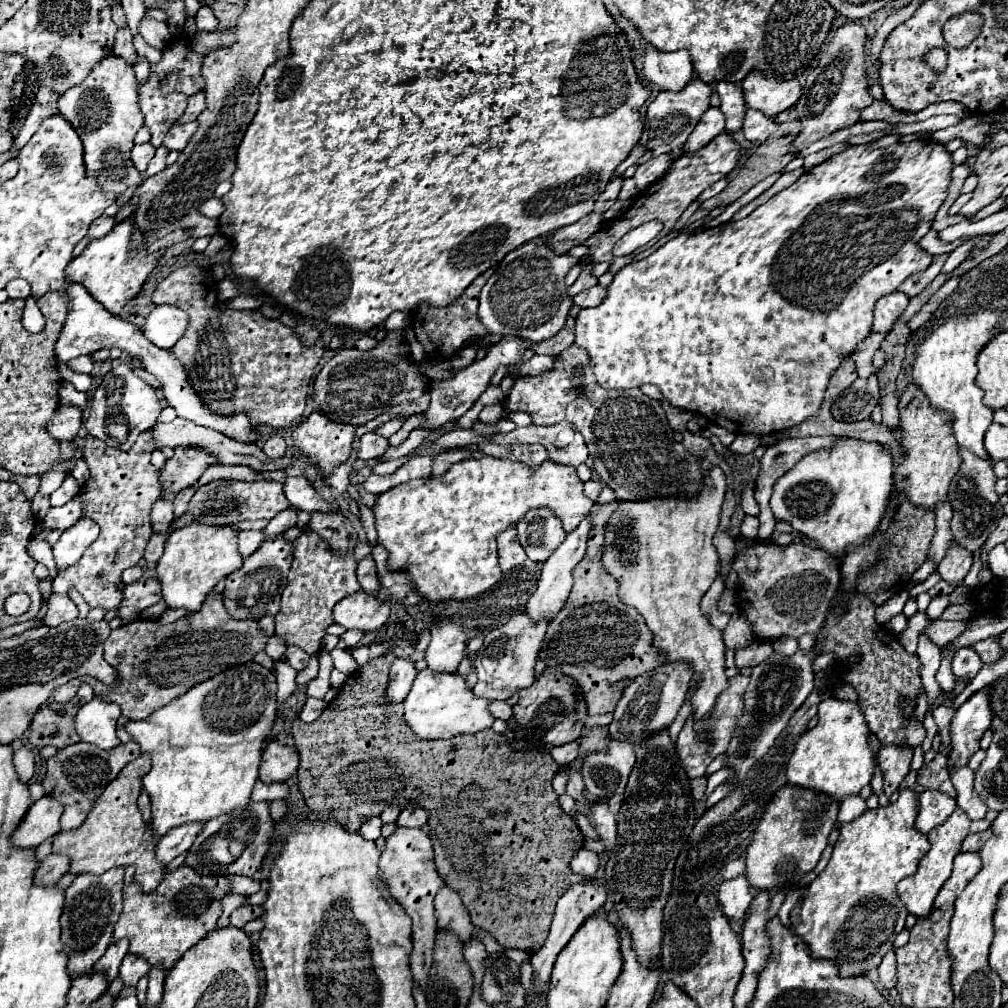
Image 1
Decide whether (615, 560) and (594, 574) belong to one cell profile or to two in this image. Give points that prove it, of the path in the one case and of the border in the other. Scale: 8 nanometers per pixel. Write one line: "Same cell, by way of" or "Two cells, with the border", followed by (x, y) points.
Two cells, with the border (617, 506), (605, 526), (601, 562), (605, 572), (618, 581), (618, 597), (620, 601), (624, 605), (633, 607), (638, 611)

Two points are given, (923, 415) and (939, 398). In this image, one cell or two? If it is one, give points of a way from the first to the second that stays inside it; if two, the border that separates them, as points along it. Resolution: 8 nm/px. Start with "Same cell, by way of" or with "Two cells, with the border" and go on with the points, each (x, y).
Two cells, with the border (912, 383), (916, 384), (922, 390), (923, 396), (927, 397), (927, 402), (931, 405), (931, 408), (935, 410), (935, 412), (947, 413), (949, 417)

